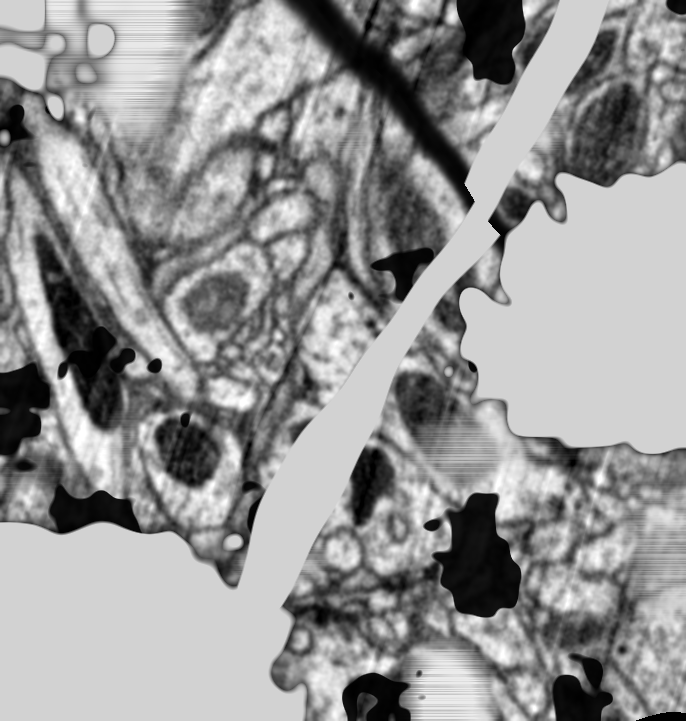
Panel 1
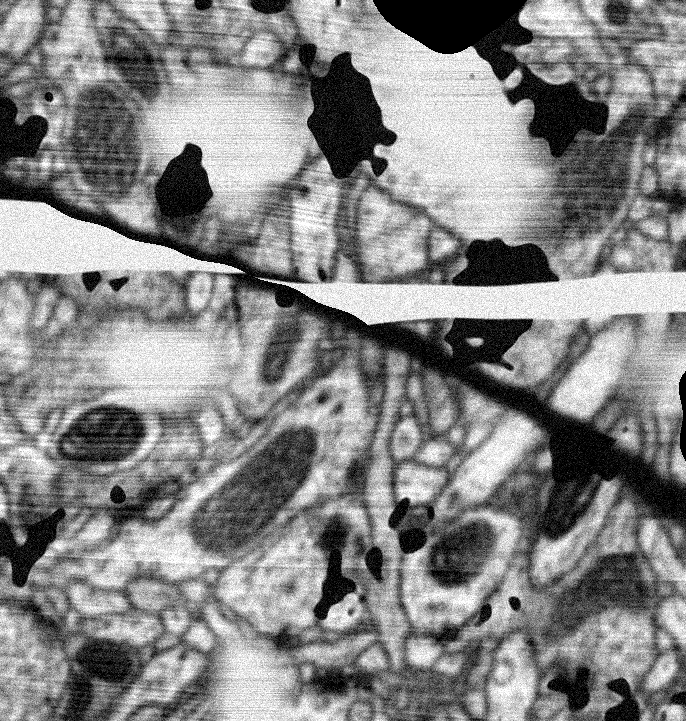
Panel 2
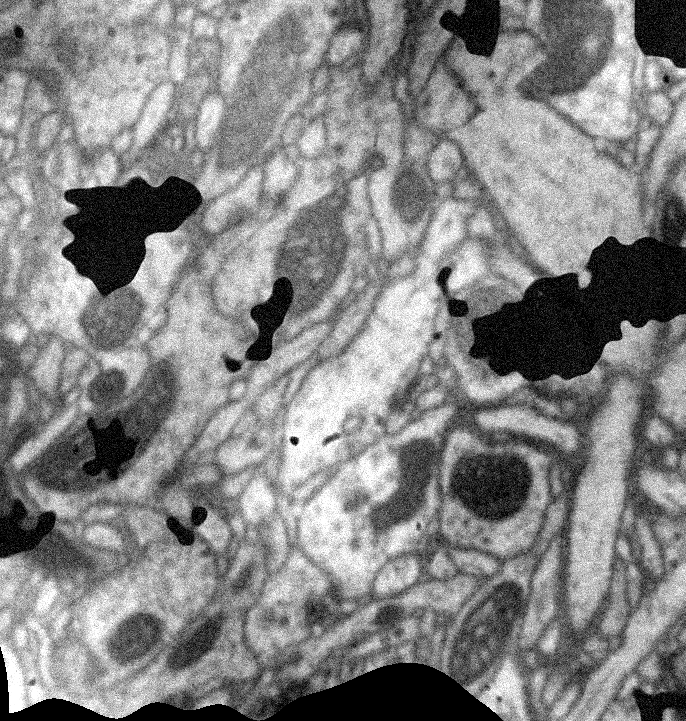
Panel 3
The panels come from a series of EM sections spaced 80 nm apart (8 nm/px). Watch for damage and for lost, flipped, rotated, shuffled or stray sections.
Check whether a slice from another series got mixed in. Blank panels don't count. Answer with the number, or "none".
none

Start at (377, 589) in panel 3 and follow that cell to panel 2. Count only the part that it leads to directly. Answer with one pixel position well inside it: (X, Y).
(341, 612)

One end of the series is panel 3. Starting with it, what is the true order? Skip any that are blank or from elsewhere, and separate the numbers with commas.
3, 1, 2

